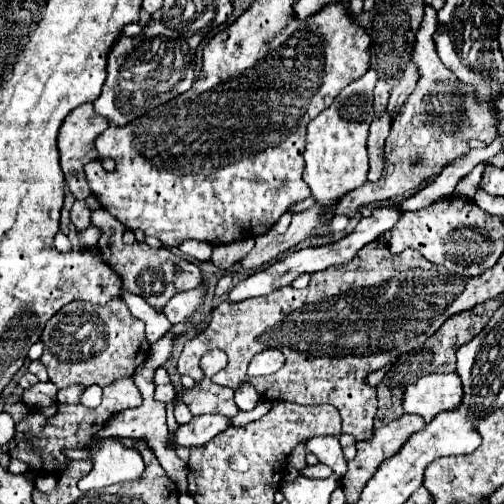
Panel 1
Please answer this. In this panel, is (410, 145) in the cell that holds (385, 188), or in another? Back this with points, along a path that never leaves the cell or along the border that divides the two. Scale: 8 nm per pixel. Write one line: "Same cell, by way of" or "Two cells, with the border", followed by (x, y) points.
Same cell, by way of (387, 186)

